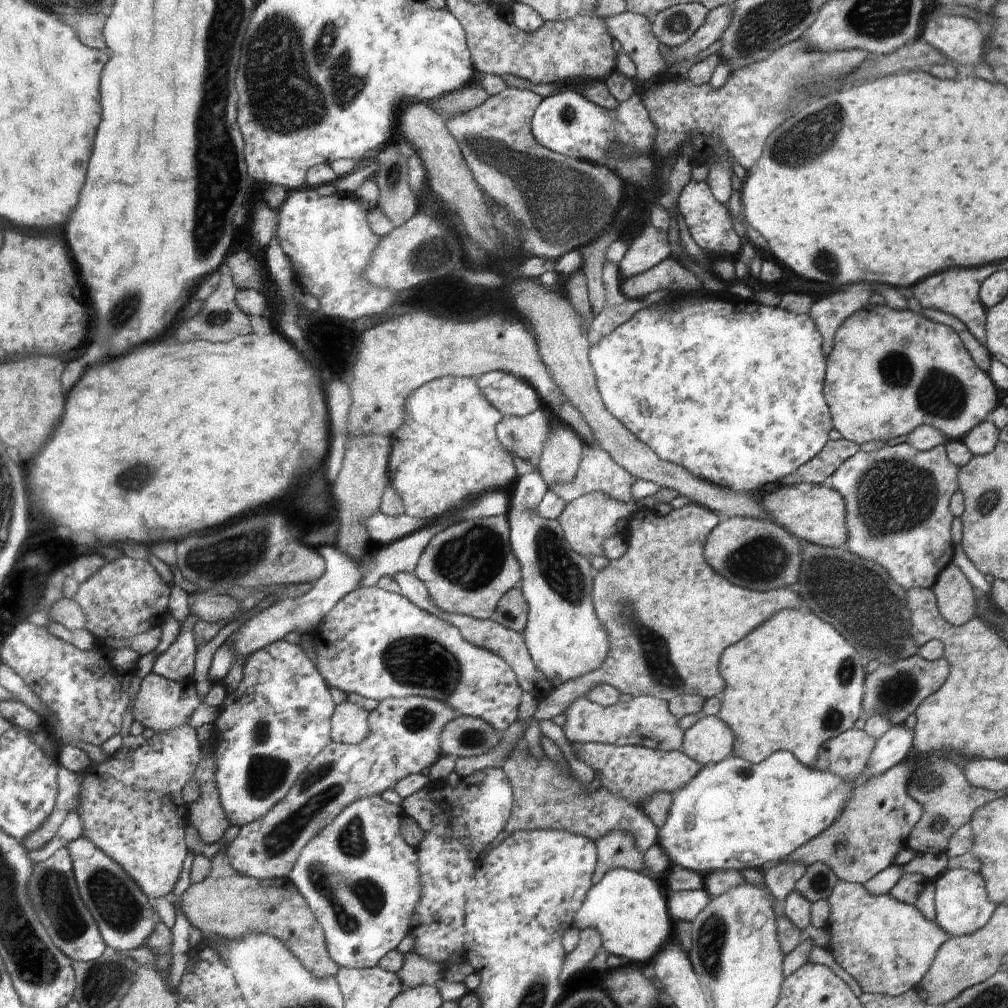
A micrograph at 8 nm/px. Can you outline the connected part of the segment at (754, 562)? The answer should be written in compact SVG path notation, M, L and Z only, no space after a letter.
M722 518L703 544L704 556L726 576L742 588L752 591L768 591L789 588L798 581L802 563L801 540L798 540L771 519Z

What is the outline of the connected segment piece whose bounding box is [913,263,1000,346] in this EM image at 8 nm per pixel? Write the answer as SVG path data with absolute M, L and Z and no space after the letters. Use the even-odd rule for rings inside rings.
M996 263L974 268L949 268L929 276L928 280L922 280L922 284L918 284L918 288L914 288L913 296L918 299L922 307L936 309L961 320L977 337L978 342L986 346L986 315L988 311L981 300L980 290L984 281L996 270L1000 270L1000 266Z

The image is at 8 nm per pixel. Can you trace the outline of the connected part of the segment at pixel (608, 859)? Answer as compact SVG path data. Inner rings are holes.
M608 832L600 836L597 842L597 869L593 884L598 884L606 872L614 868L626 868L630 871L642 871L645 868L644 855L638 852L634 838L624 832Z

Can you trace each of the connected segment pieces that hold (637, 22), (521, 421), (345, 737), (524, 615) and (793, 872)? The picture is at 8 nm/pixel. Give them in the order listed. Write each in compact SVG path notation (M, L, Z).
M626 10L621 15L607 17L604 20L607 22L607 27L614 35L614 38L620 42L621 51L626 53L632 62L635 62L637 81L646 83L656 76L664 76L666 74L668 62L661 55L661 44L657 37L654 36L651 18Z
M538 409L530 415L504 415L497 424L497 436L505 449L528 464L538 464L547 436L551 435L549 411Z
M348 700L336 704L332 716L332 741L360 744L370 734L370 712Z
M513 588L502 596L491 620L516 633L523 633L528 624L528 610L528 600L522 596L522 588Z
M780 862L772 868L764 869L764 882L767 889L782 904L797 886L798 880L804 875L805 866L802 862Z

